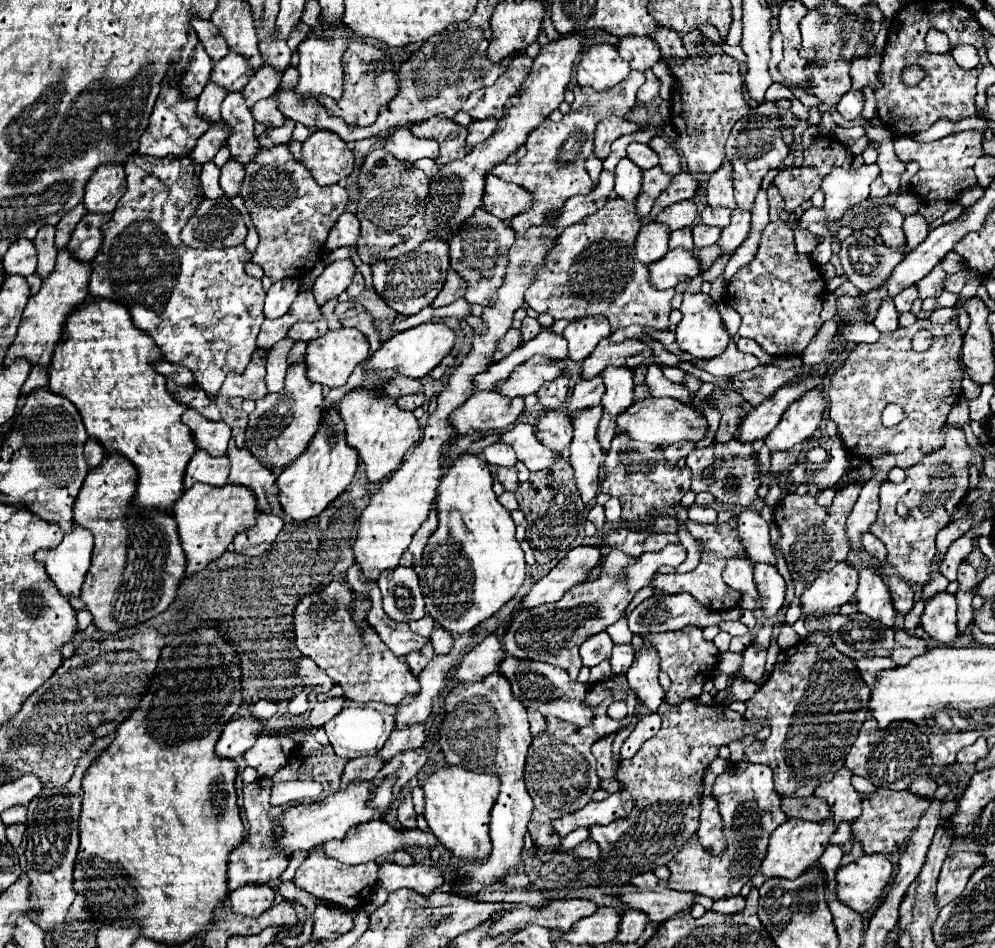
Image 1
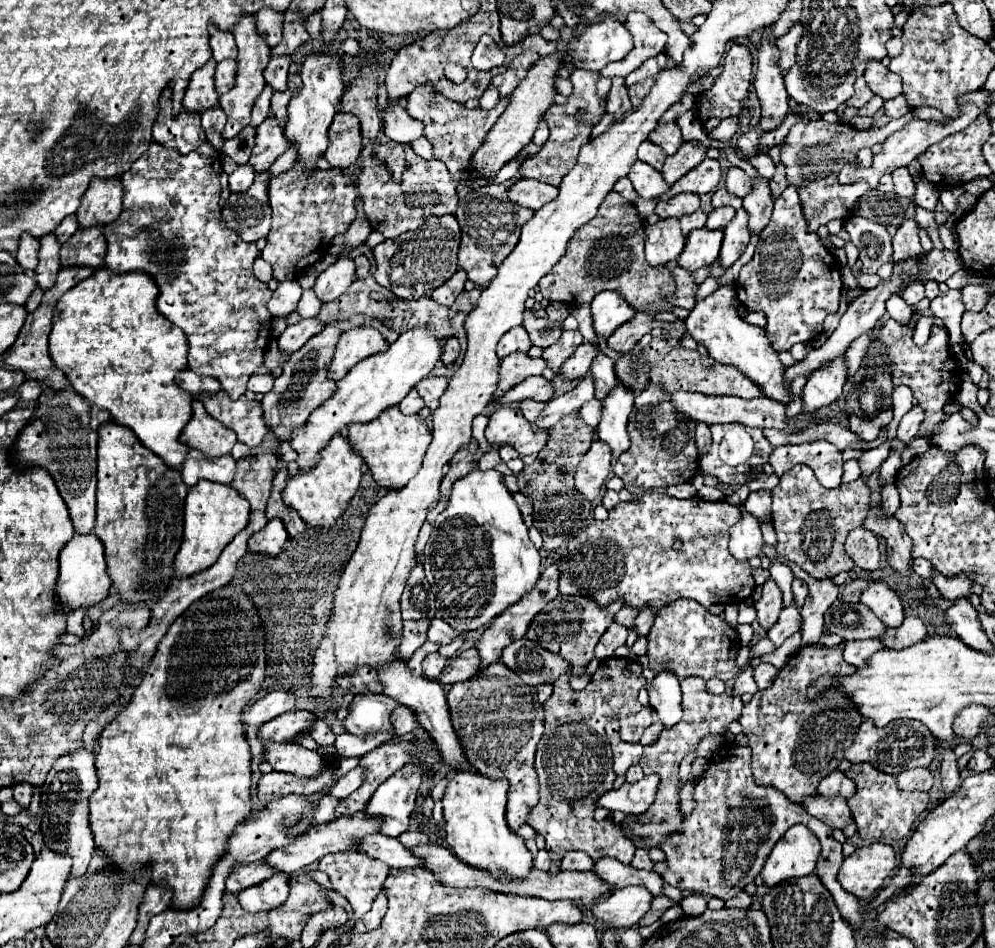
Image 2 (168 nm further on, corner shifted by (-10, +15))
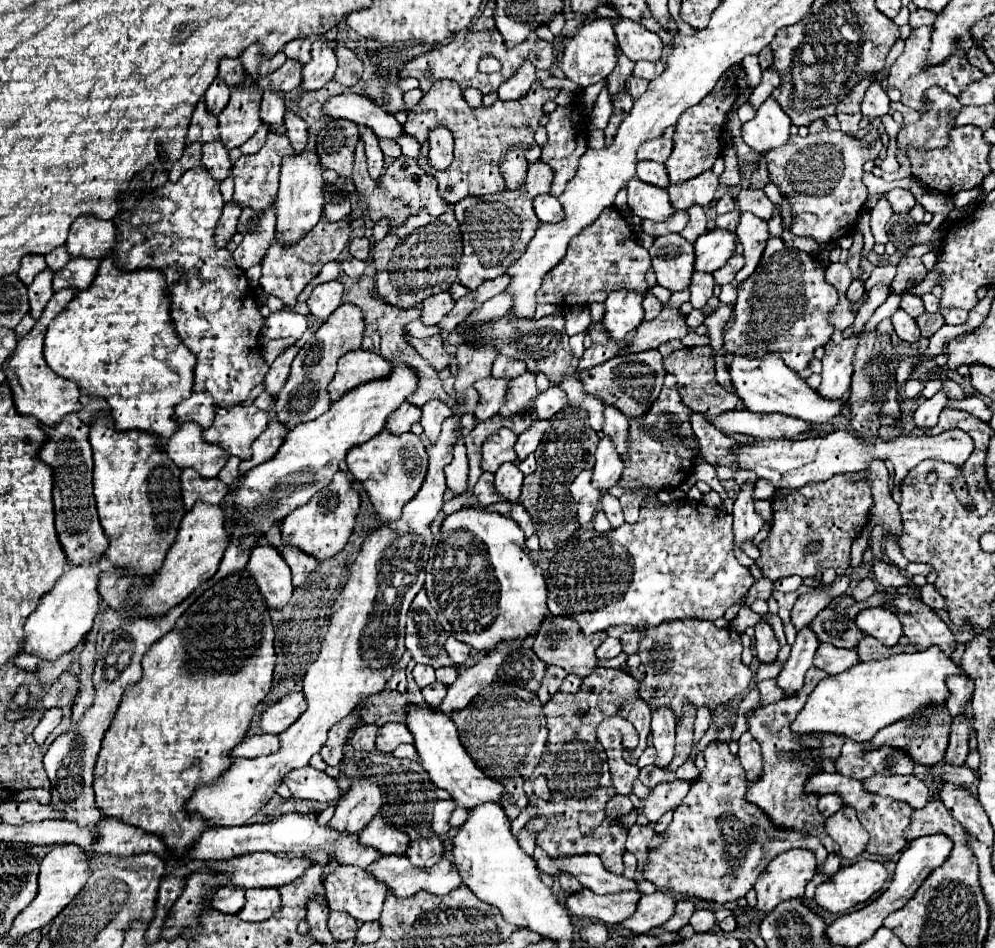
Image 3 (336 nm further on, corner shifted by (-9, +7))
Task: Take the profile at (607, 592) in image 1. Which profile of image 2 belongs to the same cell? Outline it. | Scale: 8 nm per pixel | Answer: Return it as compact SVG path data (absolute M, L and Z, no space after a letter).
M559 595L537 617L533 617L533 625L529 625L529 633L525 635L531 641L537 641L543 649L559 653L563 659L571 663L571 673L581 675L585 671L585 665L593 659L593 647L601 639L601 635L607 631L607 627L613 623L615 613L621 609L621 601L613 601L613 605L601 605L597 607L597 601L591 597L565 597Z

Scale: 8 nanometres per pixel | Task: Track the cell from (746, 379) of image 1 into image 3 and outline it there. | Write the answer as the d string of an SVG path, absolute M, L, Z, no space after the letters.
M710 345L686 347L680 351L674 351L670 357L664 359L664 369L668 373L676 375L682 403L694 413L708 413L708 417L716 417L720 413L732 411L738 403L738 397L734 393L728 393L714 379L714 361L712 361L712 347Z

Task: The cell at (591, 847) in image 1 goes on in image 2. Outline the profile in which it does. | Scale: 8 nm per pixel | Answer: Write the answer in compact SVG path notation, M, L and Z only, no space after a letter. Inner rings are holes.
M609 657L601 661L597 673L591 677L589 685L583 691L573 691L569 687L567 675L561 675L553 683L553 695L543 705L545 725L549 725L549 721L553 721L553 725L545 729L535 755L541 799L527 817L527 823L545 837L547 851L559 855L565 855L569 851L585 851L593 861L599 861L601 857L613 857L621 863L631 863L635 845L621 835L619 827L613 821L595 821L593 811L597 797L609 791L615 781L605 725L627 711L633 711L633 717L629 715L629 719L639 719L639 725L643 725L643 729L653 723L653 709L637 701L637 693L645 685L645 677L641 675L641 671L643 669L637 661ZM557 721L569 721L569 725L557 725Z

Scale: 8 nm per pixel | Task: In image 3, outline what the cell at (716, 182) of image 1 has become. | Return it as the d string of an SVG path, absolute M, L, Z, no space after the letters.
M742 189L736 197L736 203L740 207L740 211L748 211L748 213L754 213L758 215L760 219L764 221L770 221L772 215L774 215L774 205L772 201L766 197L764 191L756 191L756 189Z

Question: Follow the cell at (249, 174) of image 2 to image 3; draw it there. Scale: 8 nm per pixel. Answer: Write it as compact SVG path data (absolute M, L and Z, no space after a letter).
M228 203L224 207L224 213L216 225L216 249L226 247L228 241L232 239L232 235L236 233L236 225L238 225L238 217L240 217L240 207L236 207L234 203Z

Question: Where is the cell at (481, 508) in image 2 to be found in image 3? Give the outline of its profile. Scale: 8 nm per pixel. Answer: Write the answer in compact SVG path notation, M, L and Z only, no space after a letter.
M482 507L460 509L446 517L430 547L424 589L440 617L440 625L448 635L468 643L476 651L492 651L500 641L514 643L536 637L538 627L548 617L548 591L542 569L530 559L524 541L524 531L516 521L500 513L488 513Z

